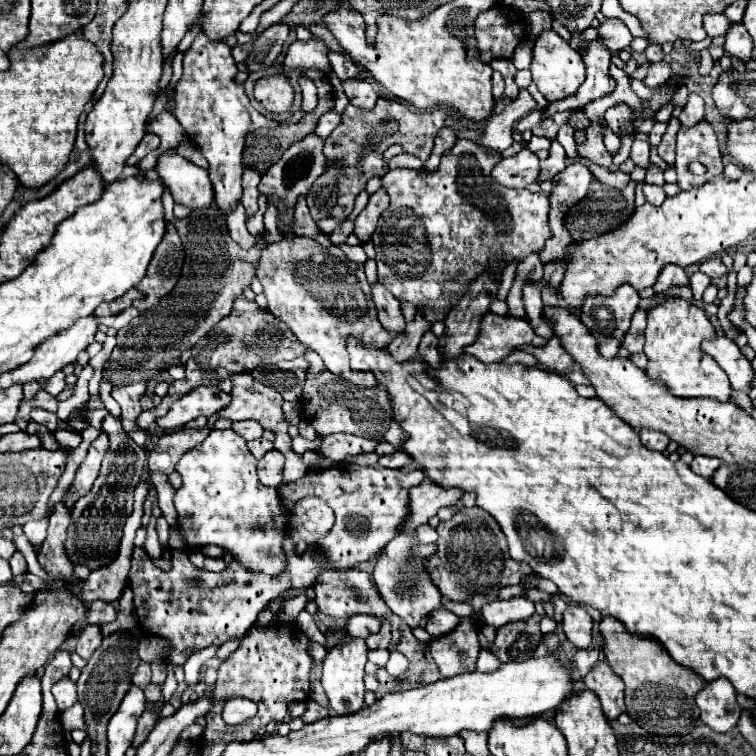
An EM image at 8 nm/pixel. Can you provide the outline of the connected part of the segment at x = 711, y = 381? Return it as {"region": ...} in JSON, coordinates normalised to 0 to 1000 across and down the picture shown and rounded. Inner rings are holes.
{"region":[[[886,394],[878,402],[862,407],[857,413],[857,429],[852,437],[854,455],[852,468],[857,471],[857,500],[868,500],[892,524],[902,526],[944,526],[950,532],[966,529],[966,505],[960,492],[944,479],[942,471],[929,466],[929,450],[939,450],[947,444],[942,426],[937,423],[934,413],[926,410],[921,402],[905,394]]]}

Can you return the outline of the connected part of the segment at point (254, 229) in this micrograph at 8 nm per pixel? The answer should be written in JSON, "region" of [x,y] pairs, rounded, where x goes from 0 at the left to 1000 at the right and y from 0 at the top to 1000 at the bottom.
{"region":[[[347,275],[345,282],[339,282],[335,288],[327,291],[325,296],[327,303],[336,312],[341,312],[351,307],[351,299],[348,295],[349,282],[351,282],[351,275]]]}

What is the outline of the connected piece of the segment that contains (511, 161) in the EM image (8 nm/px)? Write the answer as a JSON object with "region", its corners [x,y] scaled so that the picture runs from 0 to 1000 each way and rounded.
{"region":[[[690,196],[685,204],[664,209],[664,214],[653,220],[651,233],[669,249],[698,249],[714,235],[714,209],[698,196]]]}

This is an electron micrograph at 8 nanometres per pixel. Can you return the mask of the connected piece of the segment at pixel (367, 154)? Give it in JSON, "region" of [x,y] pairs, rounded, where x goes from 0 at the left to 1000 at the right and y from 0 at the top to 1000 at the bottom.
{"region":[[[503,130],[500,138],[492,146],[479,146],[466,138],[458,140],[452,151],[452,167],[447,167],[434,183],[431,183],[431,214],[447,214],[455,212],[455,230],[447,238],[447,267],[439,278],[439,286],[447,291],[458,291],[460,283],[466,280],[468,262],[476,251],[481,251],[484,241],[497,233],[508,230],[513,222],[505,217],[505,201],[519,193],[521,188],[534,193],[534,201],[553,206],[556,212],[566,212],[574,183],[579,172],[587,167],[590,148],[585,143],[571,146],[571,148],[545,148],[537,143],[532,135],[524,132],[511,132]]]}

